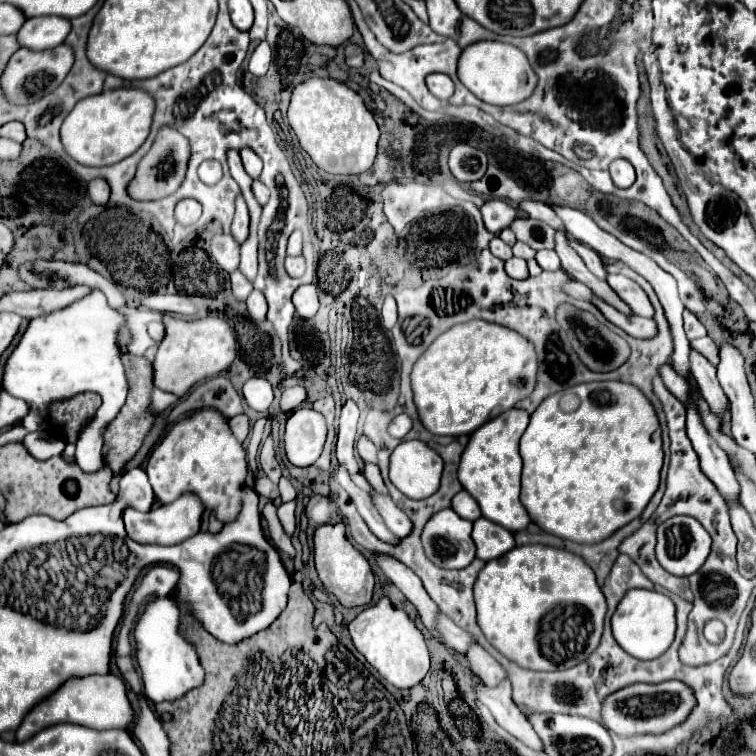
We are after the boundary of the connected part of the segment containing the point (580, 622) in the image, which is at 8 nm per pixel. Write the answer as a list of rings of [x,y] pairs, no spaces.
[[[522,545],[492,559],[478,573],[474,583],[478,625],[486,639],[510,661],[534,671],[568,669],[584,661],[600,643],[606,601],[596,583],[594,571],[574,553],[546,545]]]

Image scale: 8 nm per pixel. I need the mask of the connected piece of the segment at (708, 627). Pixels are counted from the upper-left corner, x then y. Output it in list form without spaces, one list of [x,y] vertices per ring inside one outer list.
[[[718,619],[706,621],[706,625],[704,625],[704,637],[710,643],[720,643],[724,639],[724,623],[718,621]]]

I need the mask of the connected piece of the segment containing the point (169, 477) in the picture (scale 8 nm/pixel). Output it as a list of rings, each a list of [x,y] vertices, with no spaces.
[[[210,409],[208,413],[194,413],[172,425],[164,439],[152,449],[146,473],[160,503],[172,503],[180,493],[194,491],[220,521],[228,523],[240,511],[240,491],[246,479],[246,453],[228,429],[228,421]]]

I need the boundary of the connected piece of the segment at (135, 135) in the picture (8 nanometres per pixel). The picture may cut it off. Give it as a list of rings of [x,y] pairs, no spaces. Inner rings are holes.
[[[112,89],[76,103],[60,129],[64,151],[80,165],[108,167],[132,155],[148,137],[152,123],[152,97],[142,89]]]

